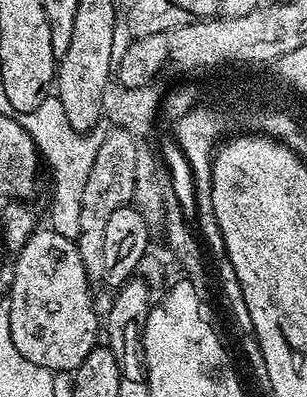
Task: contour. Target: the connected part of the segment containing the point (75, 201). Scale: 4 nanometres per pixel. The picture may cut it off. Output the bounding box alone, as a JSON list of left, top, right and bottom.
[17,94,107,239]

